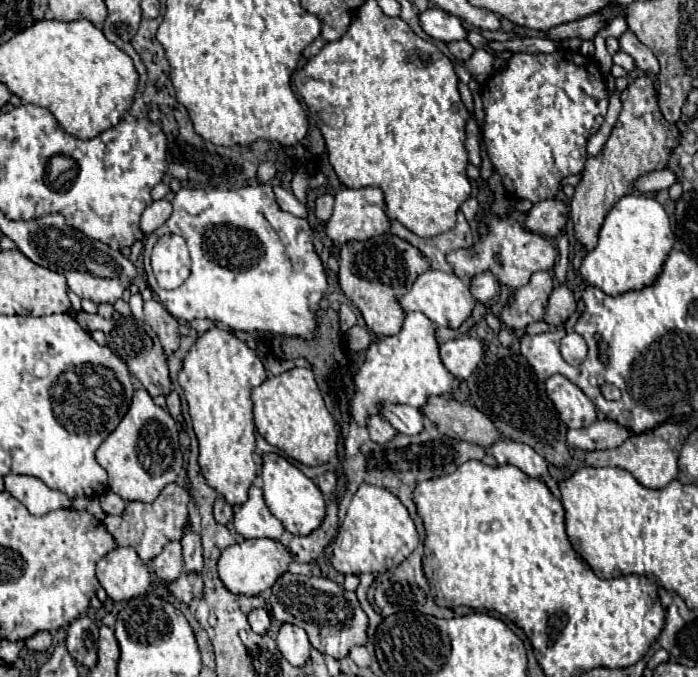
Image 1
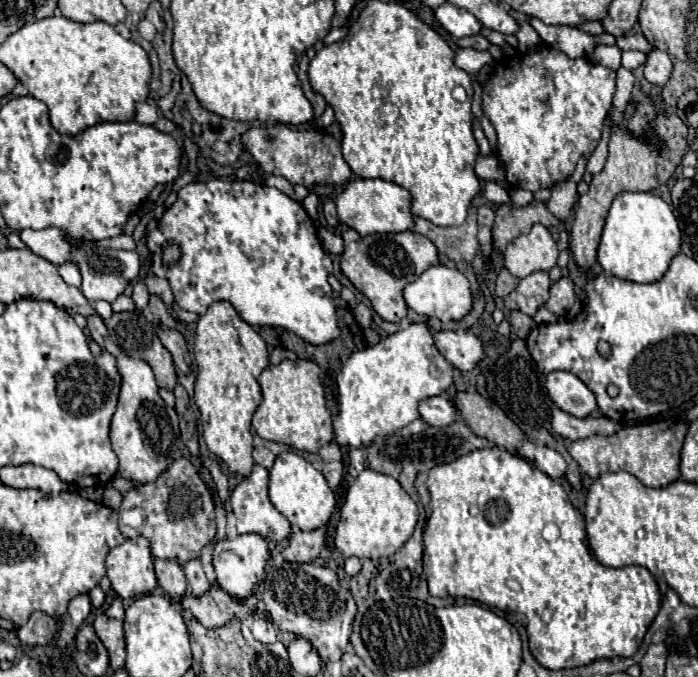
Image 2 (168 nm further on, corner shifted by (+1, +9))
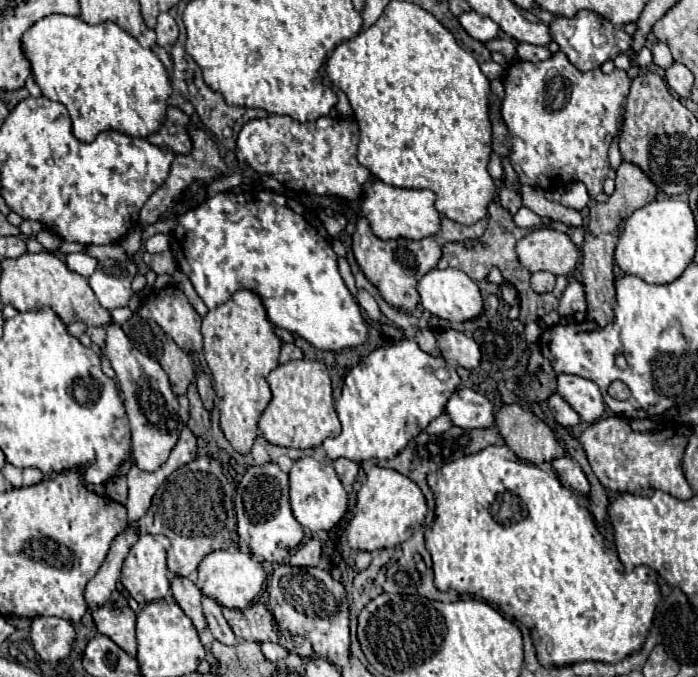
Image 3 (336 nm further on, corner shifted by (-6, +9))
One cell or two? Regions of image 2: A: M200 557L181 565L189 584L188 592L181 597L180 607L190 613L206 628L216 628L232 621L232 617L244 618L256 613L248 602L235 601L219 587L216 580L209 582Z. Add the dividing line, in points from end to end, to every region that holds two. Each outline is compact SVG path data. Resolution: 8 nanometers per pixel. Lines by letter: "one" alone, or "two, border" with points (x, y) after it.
A: two, border (209, 582), (208, 587), (198, 595), (195, 596), (188, 592)

